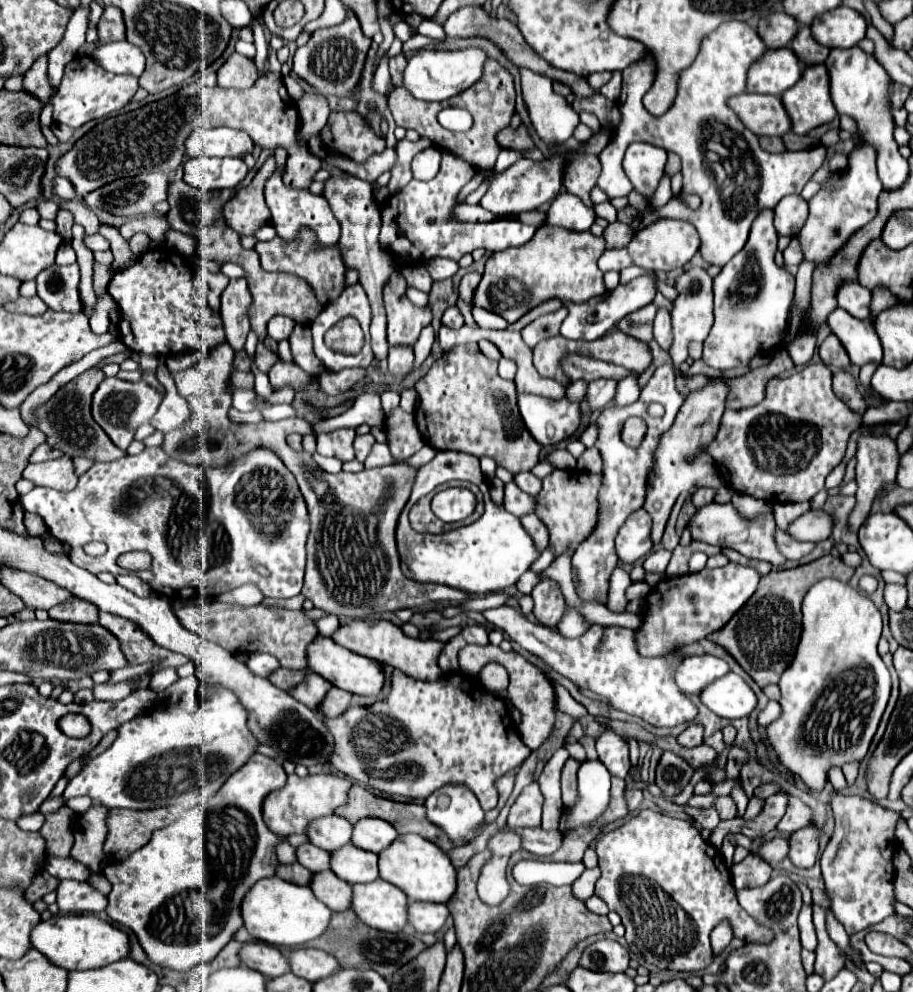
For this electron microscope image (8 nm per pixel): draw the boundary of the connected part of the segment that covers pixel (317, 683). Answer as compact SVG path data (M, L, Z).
M307 668L303 682L297 684L295 688L291 688L289 692L291 692L291 696L293 696L295 700L303 702L303 704L309 706L311 710L315 710L315 714L319 714L319 712L317 712L317 706L321 704L321 700L323 700L323 696L327 694L329 688L331 688L331 684L329 684L323 676L315 674L315 672L311 672L311 670Z

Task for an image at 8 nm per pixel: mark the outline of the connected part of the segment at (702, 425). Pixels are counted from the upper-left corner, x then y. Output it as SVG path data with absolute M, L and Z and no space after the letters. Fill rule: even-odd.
M709 378L709 382L701 390L695 390L695 392L689 394L685 404L677 412L677 418L675 418L673 426L661 438L661 444L655 452L657 462L655 462L655 468L651 470L651 476L649 476L647 500L643 504L643 508L653 518L653 532L651 532L653 546L661 542L663 528L665 528L667 518L671 514L671 508L673 508L673 504L675 504L675 500L681 492L691 490L693 486L713 486L713 488L717 488L717 486L723 484L713 460L707 454L699 452L699 448L709 444L719 430L719 422L721 422L721 416L723 416L723 410L725 410L727 392L729 392L727 378ZM689 454L697 454L693 464L687 464L687 460L685 460Z

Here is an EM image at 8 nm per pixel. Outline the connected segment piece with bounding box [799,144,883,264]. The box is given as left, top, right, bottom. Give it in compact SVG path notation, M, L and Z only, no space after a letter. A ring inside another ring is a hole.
M871 144L855 148L849 154L851 168L847 176L841 178L839 190L833 194L829 194L827 190L819 190L819 194L809 200L809 218L799 232L805 260L813 260L815 264L829 260L847 242L847 238L853 232L857 232L861 226L873 220L873 216L877 214L877 196L883 190L877 176L875 160L877 160L877 150Z

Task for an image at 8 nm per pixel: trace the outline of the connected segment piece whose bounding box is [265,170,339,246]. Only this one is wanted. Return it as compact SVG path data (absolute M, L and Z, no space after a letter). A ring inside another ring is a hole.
M275 170L271 178L265 182L265 204L271 212L271 222L277 230L277 234L285 240L293 240L299 234L301 226L311 226L315 236L317 236L317 246L331 246L337 244L339 240L339 222L333 216L329 204L325 202L323 196L311 194L309 190L293 190L283 184L283 172L285 170Z

